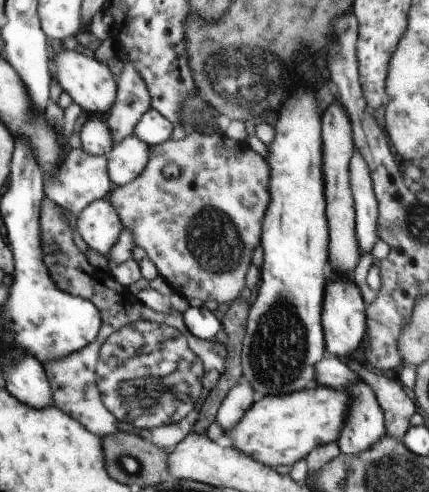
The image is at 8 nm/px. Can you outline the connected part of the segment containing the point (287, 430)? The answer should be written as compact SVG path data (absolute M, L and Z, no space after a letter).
M319 385L291 394L267 395L254 402L234 428L224 434L231 438L235 450L265 466L291 466L315 450L315 446L336 442L349 406L351 396L346 390Z

